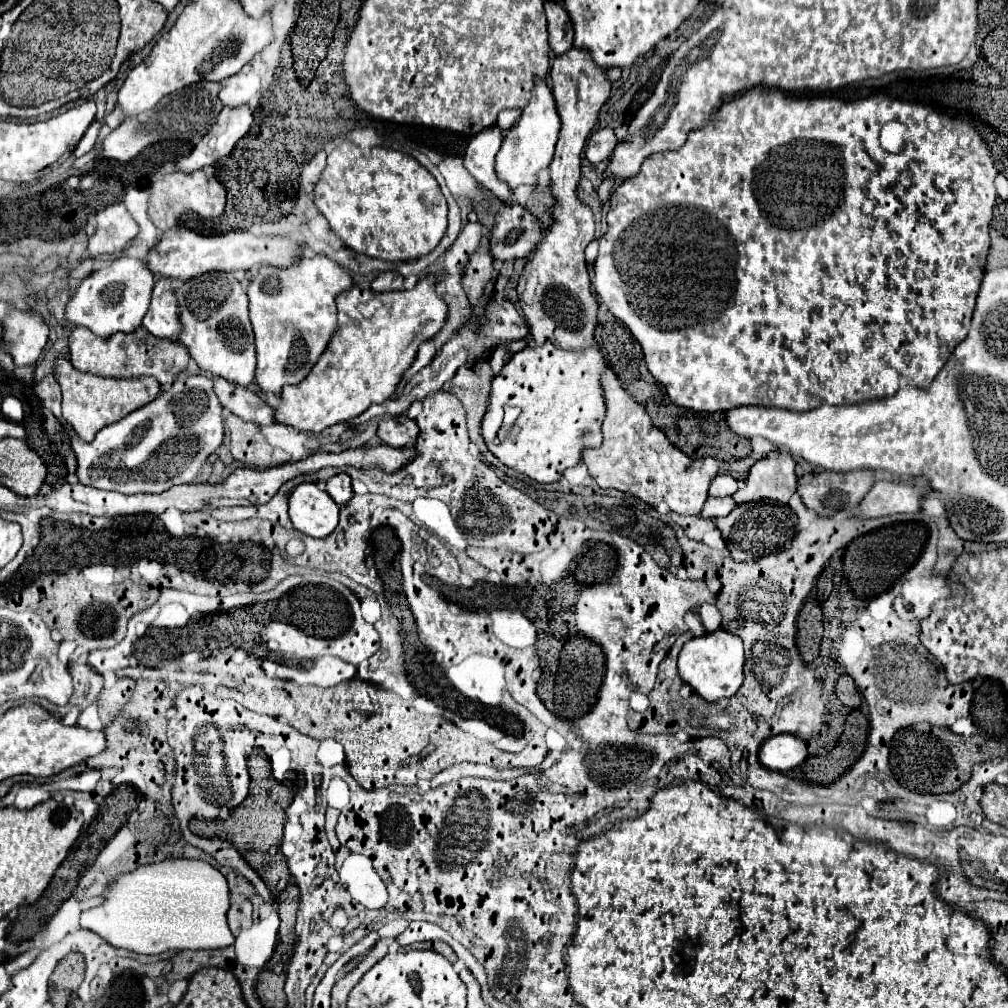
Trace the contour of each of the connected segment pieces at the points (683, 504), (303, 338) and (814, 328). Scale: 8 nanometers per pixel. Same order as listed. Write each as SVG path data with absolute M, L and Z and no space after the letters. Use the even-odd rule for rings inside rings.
M610 369L602 377L602 387L608 409L602 423L604 443L596 449L586 449L582 455L582 461L588 465L588 471L596 483L604 489L630 493L652 507L664 503L670 511L684 517L700 515L712 481L702 471L702 461L690 459L680 449L676 449L666 439L666 435L652 425L644 407L620 387L616 375Z
M324 253L316 255L302 255L298 257L290 267L270 267L262 265L258 273L254 275L252 283L248 285L248 299L250 299L250 321L256 335L256 355L258 355L258 367L256 367L256 383L264 393L276 393L280 395L284 385L300 383L314 363L320 359L320 355L326 351L334 329L336 329L336 295L350 289L354 285L352 277L330 257Z
M756 87L756 89L741 94L740 97L732 99L732 101L724 103L712 123L704 125L702 129L694 129L688 135L688 141L684 143L684 147L680 147L676 151L662 151L662 153L650 155L642 163L640 173L626 179L626 181L622 181L622 185L612 193L610 209L608 209L608 215L606 215L608 231L600 239L600 251L598 251L598 259L594 263L592 287L594 287L594 293L600 297L600 301L608 307L608 311L616 319L620 319L630 329L630 333L638 339L638 343L644 351L646 363L648 363L648 371L654 375L654 379L658 383L664 385L670 401L674 405L690 409L690 411L710 411L710 413L714 413L714 411L728 411L728 409L740 407L740 405L766 405L766 407L782 407L782 409L790 409L790 411L808 411L808 409L818 407L820 403L856 405L856 403L862 403L862 401L882 399L882 397L894 395L900 387L906 387L906 385L928 387L932 383L932 379L938 375L940 367L948 361L954 347L970 331L974 301L976 301L976 295L978 295L978 289L980 289L980 283L982 283L986 257L988 257L988 247L990 247L988 227L990 227L990 221L992 221L992 209L994 209L994 201L996 201L996 189L994 189L994 177L996 175L998 175L998 171L992 163L992 155L990 155L986 143L982 141L982 137L978 135L978 131L972 125L966 125L964 121L950 119L944 113L932 111L926 105L890 99L884 93L872 95L872 97L866 97L866 99L856 99L856 101L842 101L842 99L834 99L834 97L794 99L794 97L786 97L780 90L772 89L772 91L768 91L768 88ZM930 119L934 119L934 129L928 123Z

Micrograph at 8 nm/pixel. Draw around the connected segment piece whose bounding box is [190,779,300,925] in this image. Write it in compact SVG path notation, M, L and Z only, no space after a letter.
M262 781L264 785L260 787L270 787L272 795L256 795L254 787L250 785L250 793L244 799L242 805L238 805L226 821L200 821L192 819L190 829L198 831L202 837L220 837L232 841L232 845L242 853L242 857L254 867L254 871L266 879L276 903L278 903L278 913L280 913L280 925L294 925L296 923L296 911L298 911L298 901L300 901L300 889L294 883L294 877L288 869L286 857L282 855L282 829L286 821L286 809L294 799L294 789L290 785L284 785L280 781Z

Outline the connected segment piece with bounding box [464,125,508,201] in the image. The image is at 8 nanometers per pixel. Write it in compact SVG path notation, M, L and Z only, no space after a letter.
M496 125L488 127L486 131L480 131L480 135L472 137L466 147L464 165L488 191L492 191L498 199L506 201L508 187L506 183L502 183L502 179L498 179L494 171L494 157L500 149L500 143L502 143L502 133Z

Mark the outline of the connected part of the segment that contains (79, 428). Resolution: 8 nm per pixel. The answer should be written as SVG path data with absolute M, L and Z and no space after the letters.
M60 356L54 365L54 377L62 389L62 419L78 433L82 441L94 441L98 429L112 425L114 421L126 417L134 409L150 403L160 393L160 383L152 377L132 377L132 379L106 379L92 373L80 373L72 363Z

